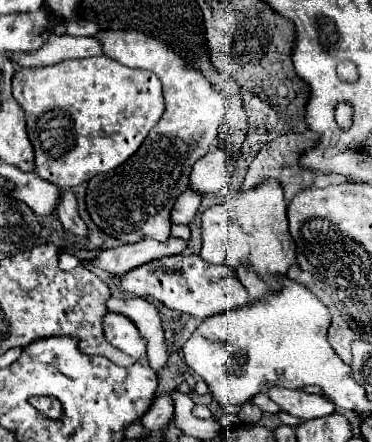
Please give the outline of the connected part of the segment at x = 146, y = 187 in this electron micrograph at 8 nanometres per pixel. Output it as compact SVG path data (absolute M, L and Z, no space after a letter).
M102 30L96 38L102 42L108 58L130 68L150 70L158 76L164 88L166 110L130 160L106 174L94 176L88 182L86 206L90 218L102 232L126 244L144 238L166 240L170 238L172 206L188 188L190 168L194 162L216 144L216 134L226 114L226 106L210 82L164 42L136 30Z

